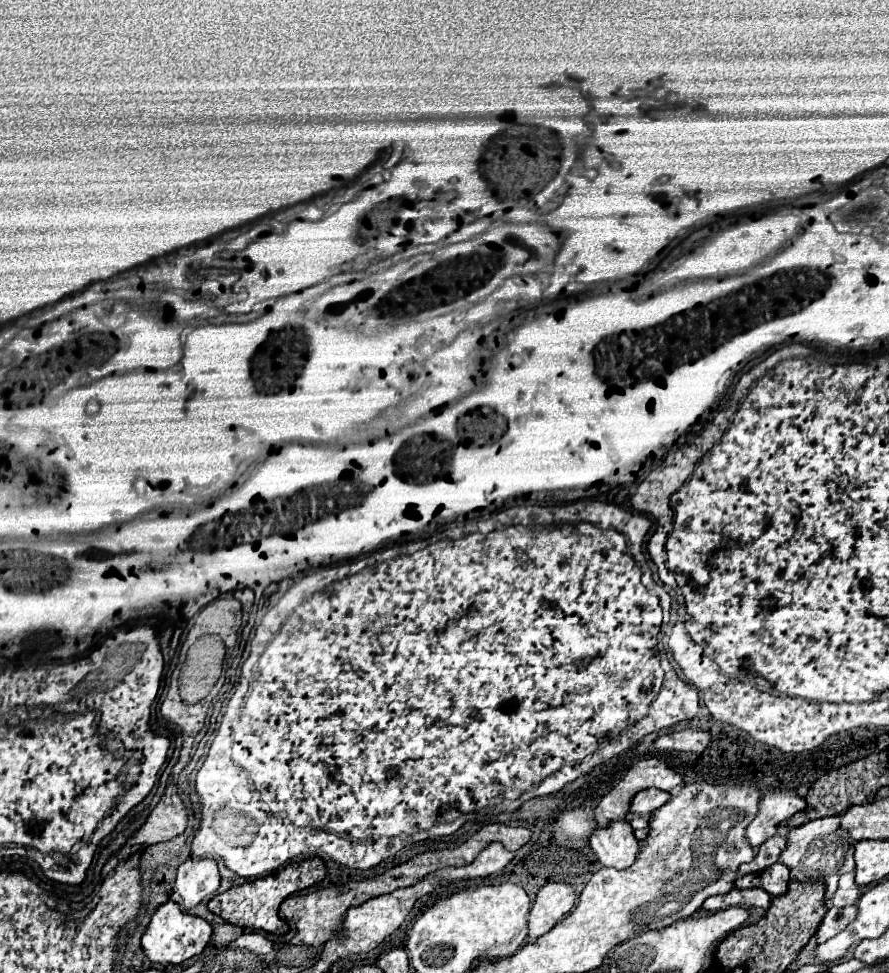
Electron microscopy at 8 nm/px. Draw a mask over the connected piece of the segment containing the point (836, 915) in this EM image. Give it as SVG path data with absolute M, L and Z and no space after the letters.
M831 906L817 930L817 942L827 942L829 938L833 938L835 934L839 934L849 922L853 922L853 918L857 918L857 906L847 906L847 908L835 908Z

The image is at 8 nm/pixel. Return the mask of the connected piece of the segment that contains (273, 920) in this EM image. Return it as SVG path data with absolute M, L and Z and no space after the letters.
M313 856L313 858L305 858L301 862L291 862L285 868L281 868L269 876L261 876L261 878L245 882L241 886L233 886L223 894L213 896L207 906L213 914L221 916L223 920L227 920L235 926L283 934L287 930L287 922L279 916L279 906L283 904L283 900L299 890L313 886L315 882L321 882L323 878L325 878L325 864L319 856Z

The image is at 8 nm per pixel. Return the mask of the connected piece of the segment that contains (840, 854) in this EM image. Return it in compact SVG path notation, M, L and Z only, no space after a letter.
M839 816L831 818L817 818L799 828L791 828L787 836L787 848L781 852L779 862L783 862L791 870L791 880L797 882L813 882L825 886L825 902L829 902L837 890L839 872L855 870L853 860L853 844L855 840L849 838L845 830L839 826Z

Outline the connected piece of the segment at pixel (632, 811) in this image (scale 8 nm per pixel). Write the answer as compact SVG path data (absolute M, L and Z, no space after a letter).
M641 790L635 794L635 798L629 804L629 814L625 816L625 822L631 824L633 834L637 840L645 840L647 832L649 832L649 818L651 814L661 808L663 804L667 804L671 798L669 792L661 792L661 790Z

